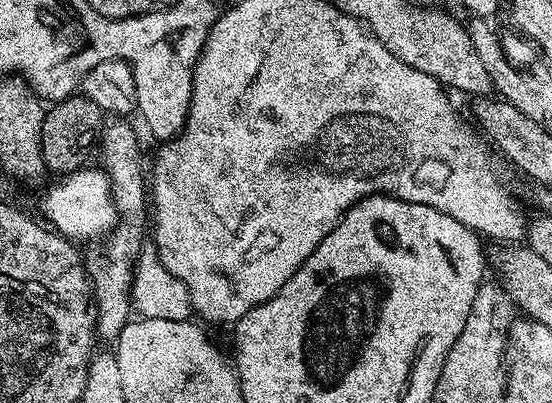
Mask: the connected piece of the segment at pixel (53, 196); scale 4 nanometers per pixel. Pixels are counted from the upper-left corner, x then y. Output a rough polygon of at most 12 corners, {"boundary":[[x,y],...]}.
{"boundary":[[81,168],[44,194],[57,234],[95,243],[118,225],[103,169]]}

